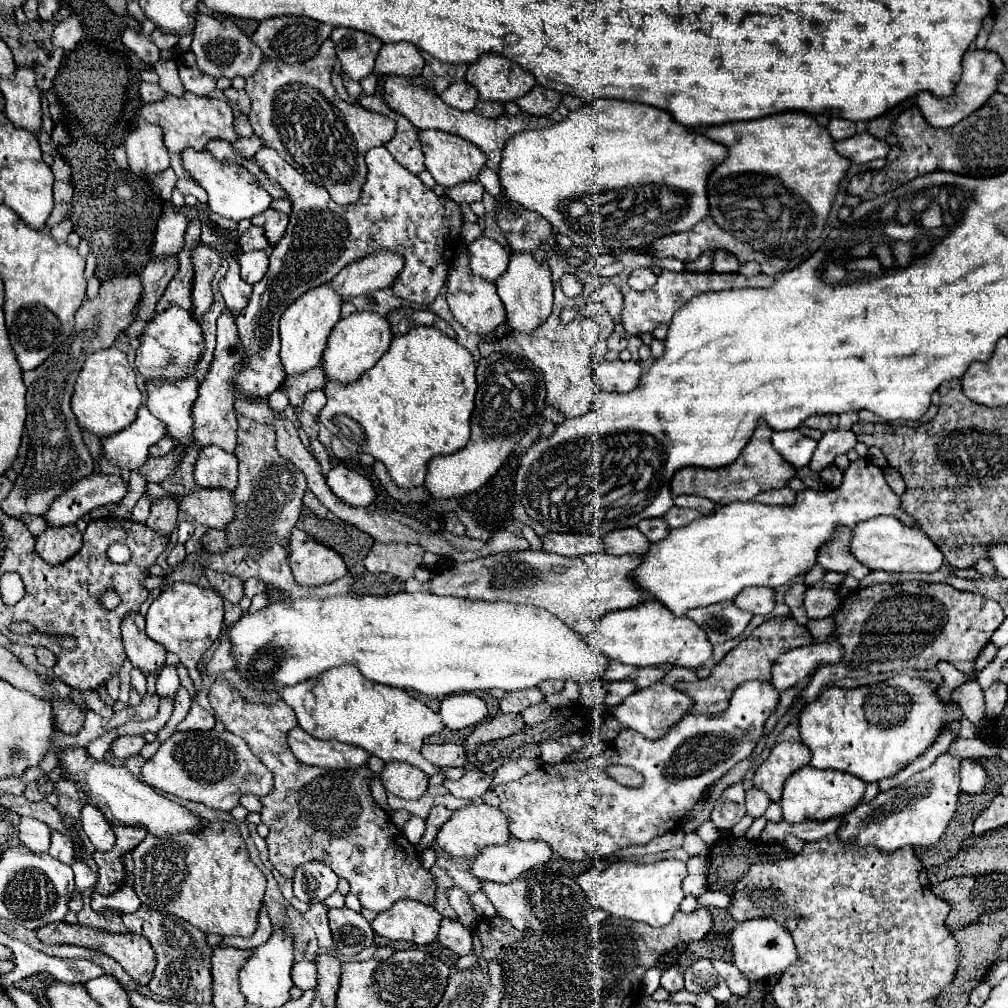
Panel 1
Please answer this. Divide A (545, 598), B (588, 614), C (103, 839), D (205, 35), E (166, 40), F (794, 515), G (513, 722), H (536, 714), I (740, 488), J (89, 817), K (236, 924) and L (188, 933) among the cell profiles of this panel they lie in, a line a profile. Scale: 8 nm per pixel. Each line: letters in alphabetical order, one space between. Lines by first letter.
A B
C J
D
E
F
G
H
I
K
L

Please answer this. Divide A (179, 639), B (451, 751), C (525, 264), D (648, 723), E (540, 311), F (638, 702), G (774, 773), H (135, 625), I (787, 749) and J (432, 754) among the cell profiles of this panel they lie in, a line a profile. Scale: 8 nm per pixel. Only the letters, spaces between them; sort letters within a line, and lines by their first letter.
A
B J
C E
D F
G I
H

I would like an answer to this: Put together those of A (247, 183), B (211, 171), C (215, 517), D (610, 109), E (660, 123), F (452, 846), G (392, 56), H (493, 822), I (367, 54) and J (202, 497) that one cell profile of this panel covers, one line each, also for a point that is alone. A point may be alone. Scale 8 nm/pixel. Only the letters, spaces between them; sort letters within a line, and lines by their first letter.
A B
C J
D E
F H
G
I

